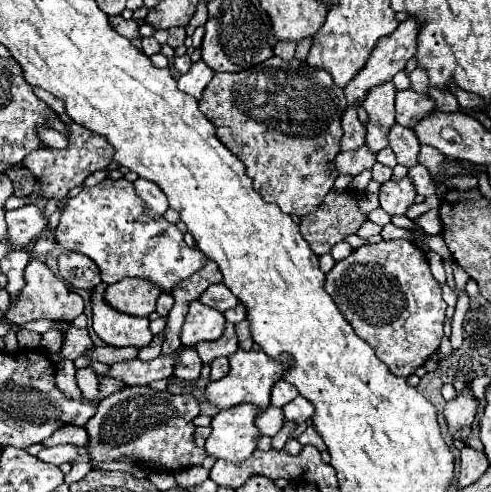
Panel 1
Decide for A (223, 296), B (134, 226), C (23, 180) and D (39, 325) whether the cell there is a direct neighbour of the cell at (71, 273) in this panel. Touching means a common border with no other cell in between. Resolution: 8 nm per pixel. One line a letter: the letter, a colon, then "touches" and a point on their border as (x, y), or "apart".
A: apart
B: touches (90, 259)
C: apart
D: apart

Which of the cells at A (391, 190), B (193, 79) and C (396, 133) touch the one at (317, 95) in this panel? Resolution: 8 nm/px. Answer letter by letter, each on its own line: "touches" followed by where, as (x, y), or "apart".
A: apart
B: touches (207, 85)
C: apart

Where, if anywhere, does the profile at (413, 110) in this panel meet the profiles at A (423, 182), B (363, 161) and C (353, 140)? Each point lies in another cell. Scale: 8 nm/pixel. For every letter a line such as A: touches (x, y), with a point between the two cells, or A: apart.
A: apart
B: apart
C: apart

